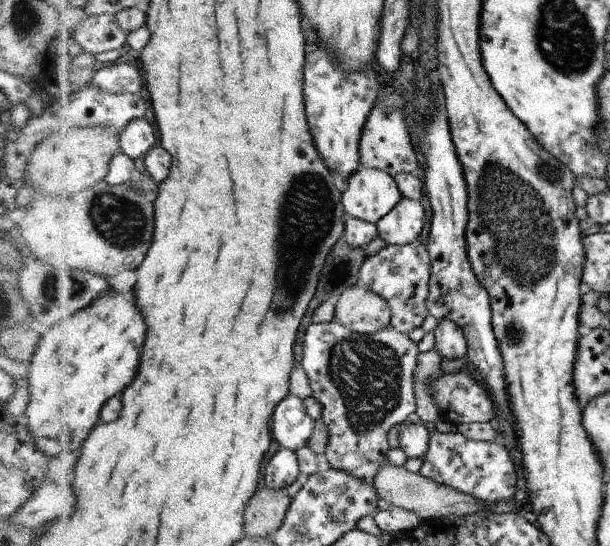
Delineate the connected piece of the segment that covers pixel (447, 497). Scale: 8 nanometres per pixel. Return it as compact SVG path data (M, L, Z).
M390 461L382 468L378 477L374 478L373 486L379 496L394 506L401 506L414 512L422 519L437 518L447 515L470 515L479 511L490 511L498 515L511 514L518 508L515 499L499 500L499 502L483 502L471 494L461 492L439 484L419 473L410 473L404 466L393 465Z

